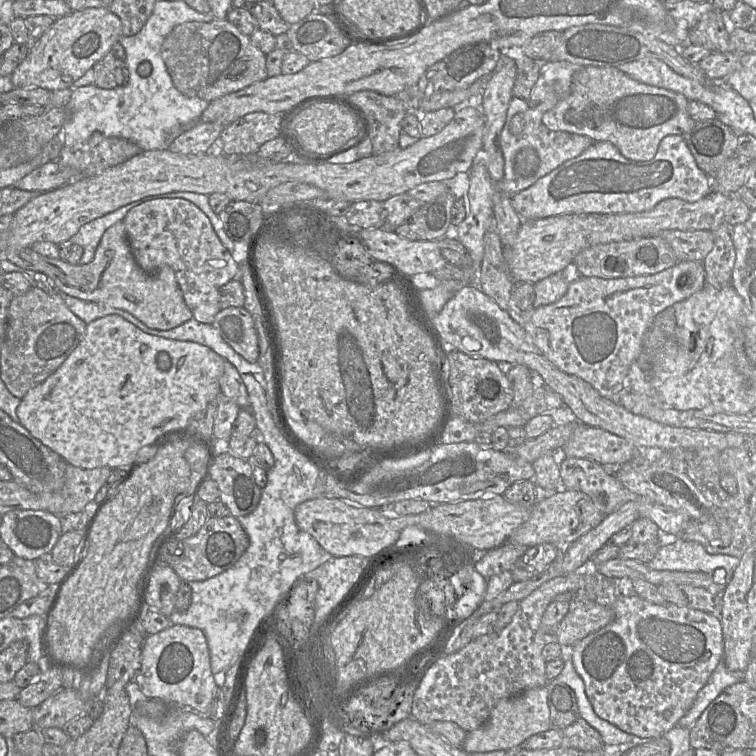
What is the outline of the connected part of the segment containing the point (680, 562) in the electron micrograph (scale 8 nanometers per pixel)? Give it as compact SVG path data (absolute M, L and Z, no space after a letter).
M661 535L661 548L647 564L654 571L703 572L713 575L716 569L726 571L726 586L731 581L740 559L727 554L709 554L695 541L686 541L675 535Z

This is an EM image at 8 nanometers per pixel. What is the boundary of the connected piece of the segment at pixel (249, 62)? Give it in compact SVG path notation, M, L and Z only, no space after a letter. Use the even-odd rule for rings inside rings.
M226 19L177 25L163 41L160 53L175 88L188 97L207 102L268 77L266 55Z

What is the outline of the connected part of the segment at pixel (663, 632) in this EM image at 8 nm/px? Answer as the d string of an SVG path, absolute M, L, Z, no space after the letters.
M634 593L620 595L611 605L614 619L568 649L576 672L585 684L595 713L619 729L640 738L660 738L691 708L698 692L723 660L724 640L719 618L671 603L657 605Z

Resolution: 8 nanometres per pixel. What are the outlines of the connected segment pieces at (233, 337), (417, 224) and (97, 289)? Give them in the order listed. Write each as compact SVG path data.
M229 307L216 314L211 324L223 340L241 357L256 363L258 334L251 314L244 307Z
M449 189L434 200L423 204L394 232L412 241L440 240L450 235L451 211L456 198Z
M122 220L104 232L94 259L88 264L73 265L60 258L42 256L32 247L7 250L4 257L24 270L44 273L66 295L125 310L152 329L170 330L193 318L170 266L150 274L137 264Z

